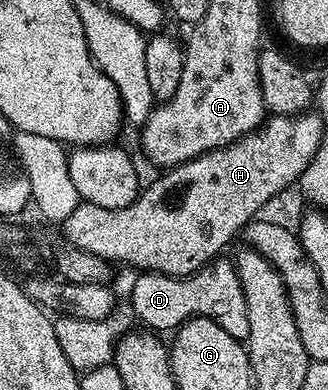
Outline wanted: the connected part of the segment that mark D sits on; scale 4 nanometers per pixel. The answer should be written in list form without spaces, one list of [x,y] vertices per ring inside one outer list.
[[[223,254],[215,257],[189,276],[167,276],[160,272],[138,273],[131,288],[134,314],[144,323],[144,327],[155,332],[174,331],[194,315],[209,316],[231,337],[244,341],[249,335],[248,303],[245,302],[244,288],[234,261],[225,257]]]

